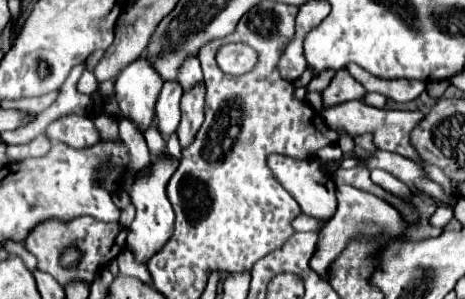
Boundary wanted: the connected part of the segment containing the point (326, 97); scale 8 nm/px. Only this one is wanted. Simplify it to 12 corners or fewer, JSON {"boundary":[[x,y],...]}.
{"boundary":[[347,67],[333,75],[323,91],[323,107],[363,99],[365,89]]}

